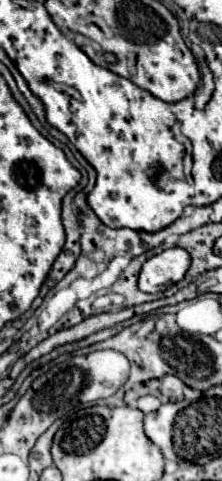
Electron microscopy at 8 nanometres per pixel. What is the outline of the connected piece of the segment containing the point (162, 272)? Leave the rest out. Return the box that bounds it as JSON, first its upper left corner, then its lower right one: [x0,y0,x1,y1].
[137,248,191,292]

